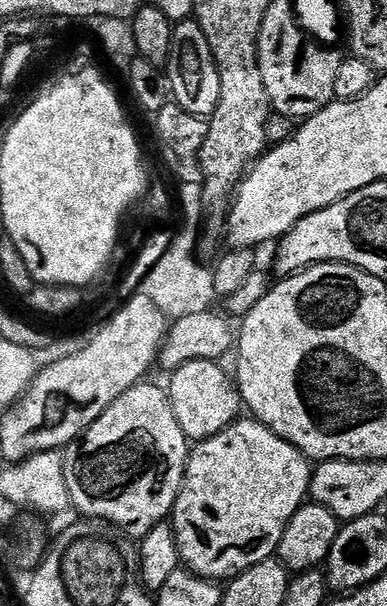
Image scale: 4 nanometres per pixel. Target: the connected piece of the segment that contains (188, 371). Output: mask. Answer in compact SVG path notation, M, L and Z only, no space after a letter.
M191 360L186 362L186 366L182 366L171 373L169 380L172 381L166 384L168 400L172 404L174 418L178 418L178 426L182 426L184 435L188 437L189 441L199 442L210 438L214 434L226 430L226 426L230 426L241 415L242 401L233 377L226 375L217 361Z

